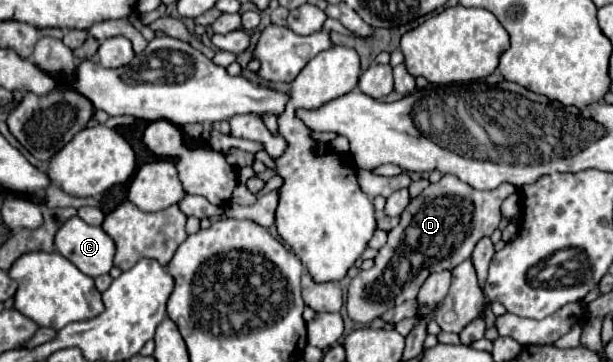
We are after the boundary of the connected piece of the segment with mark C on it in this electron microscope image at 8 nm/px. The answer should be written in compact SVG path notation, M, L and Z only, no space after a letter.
M72 217L56 233L56 251L60 255L64 255L66 259L70 259L82 273L86 273L90 277L98 277L112 269L112 265L114 265L112 259L114 259L116 247L114 247L112 237L102 227L92 227L92 225L84 223L80 217Z

